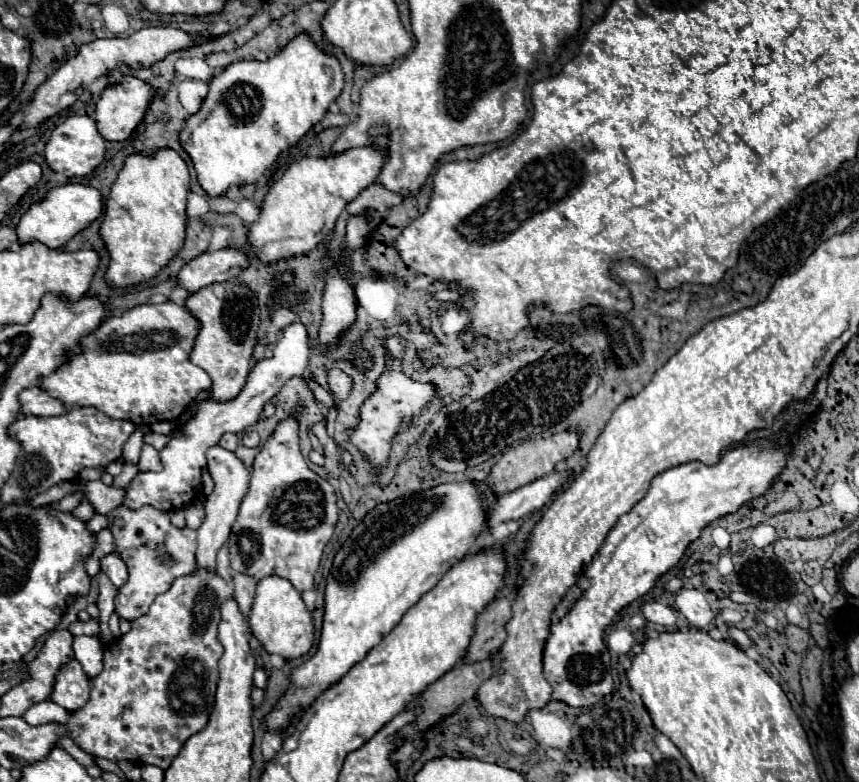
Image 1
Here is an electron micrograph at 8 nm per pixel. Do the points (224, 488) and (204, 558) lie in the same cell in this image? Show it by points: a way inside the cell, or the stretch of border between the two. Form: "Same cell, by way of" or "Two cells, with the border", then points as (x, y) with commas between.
Same cell, by way of (203, 554)

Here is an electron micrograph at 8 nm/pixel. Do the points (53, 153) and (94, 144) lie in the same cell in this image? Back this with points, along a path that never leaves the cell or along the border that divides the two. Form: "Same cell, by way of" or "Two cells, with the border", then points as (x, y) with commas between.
Same cell, by way of (67, 152)

